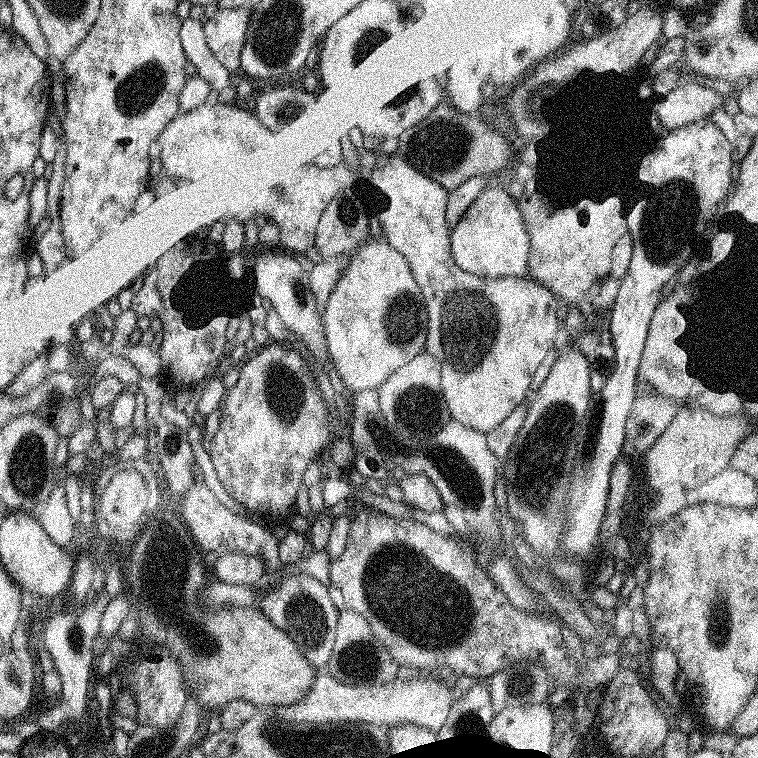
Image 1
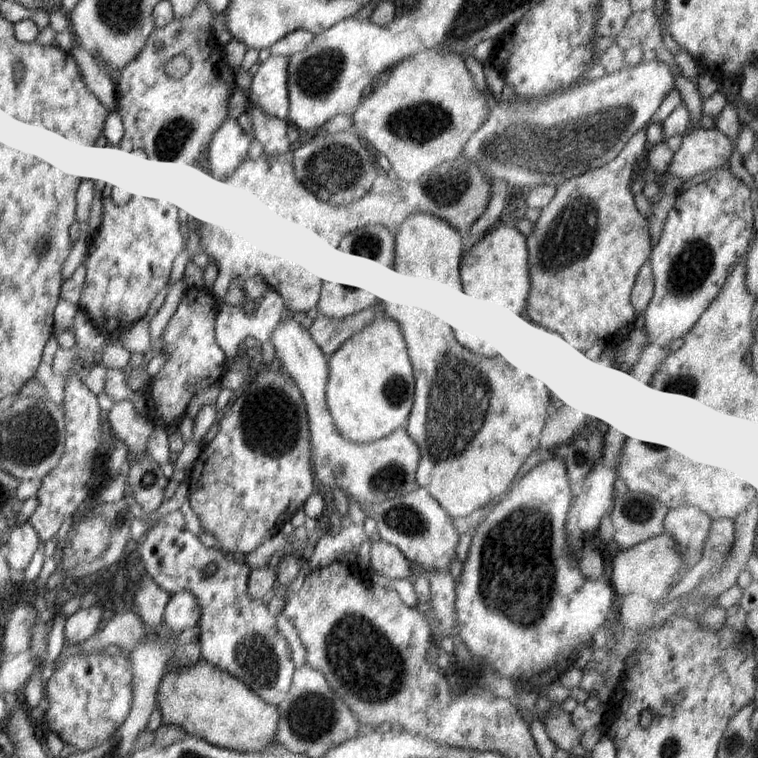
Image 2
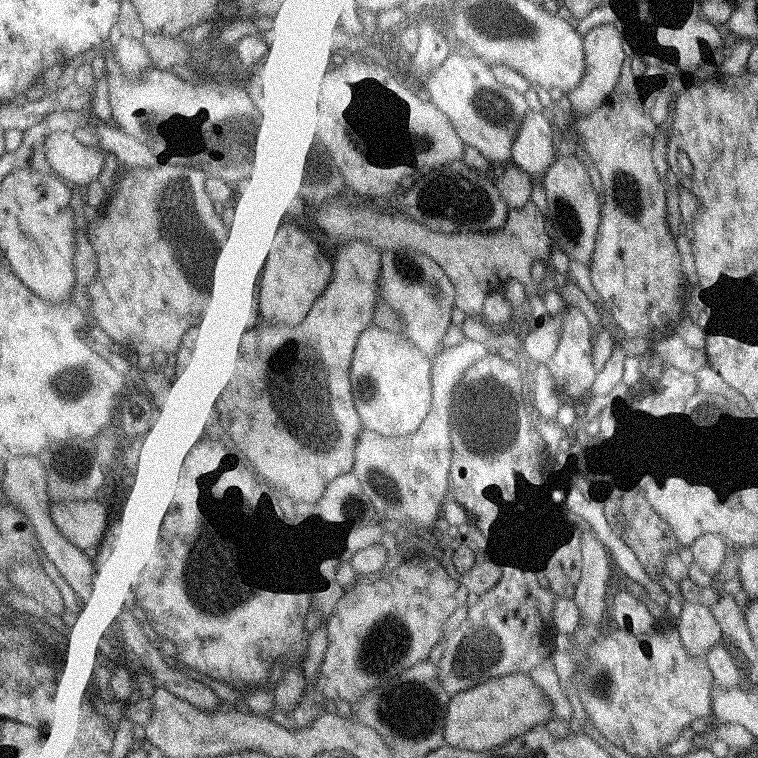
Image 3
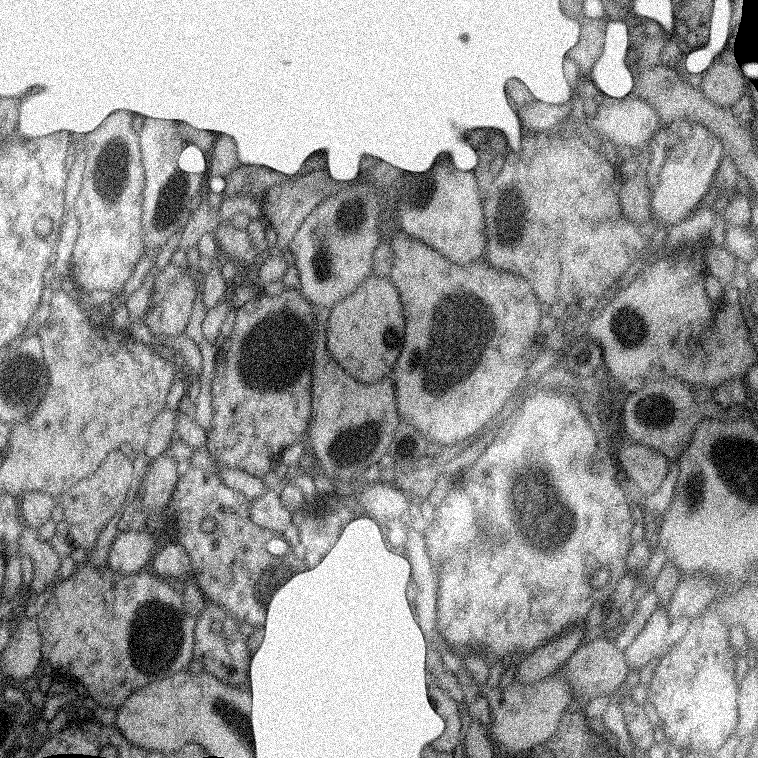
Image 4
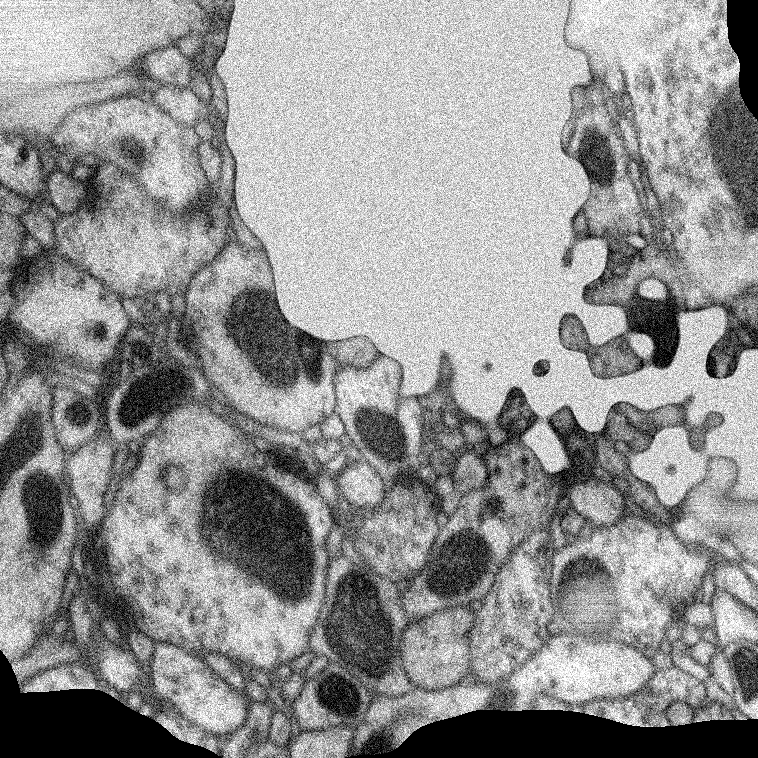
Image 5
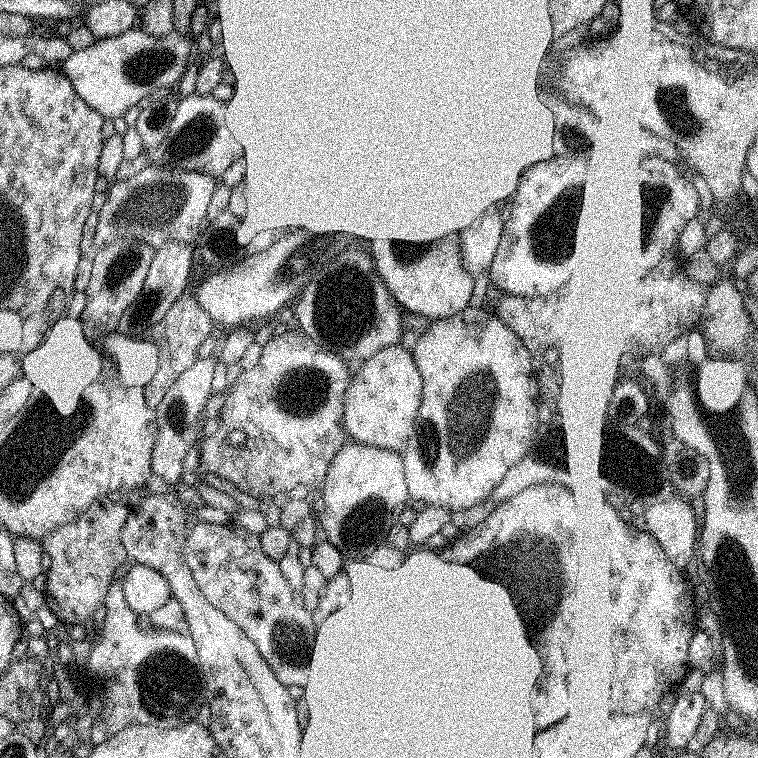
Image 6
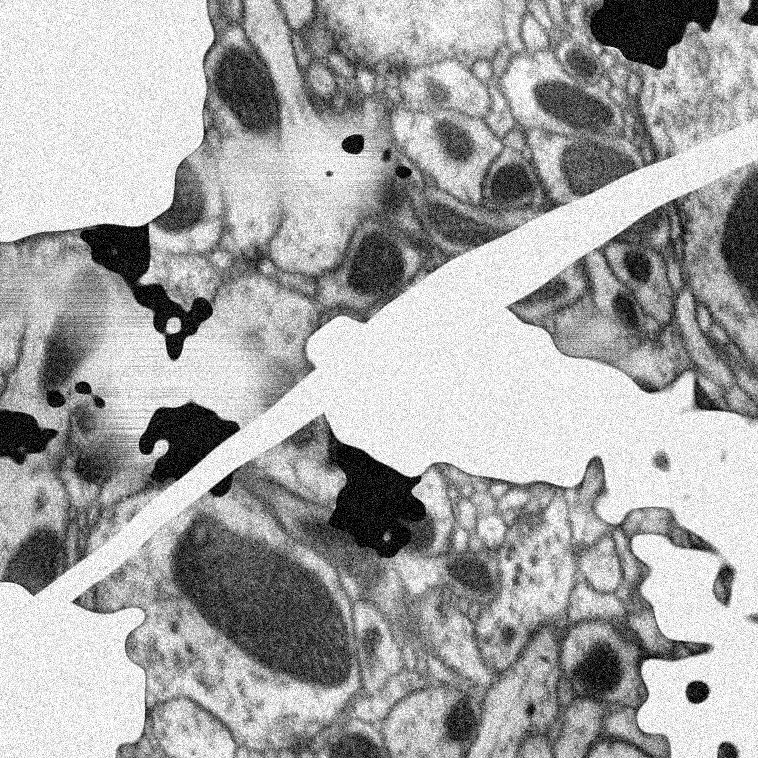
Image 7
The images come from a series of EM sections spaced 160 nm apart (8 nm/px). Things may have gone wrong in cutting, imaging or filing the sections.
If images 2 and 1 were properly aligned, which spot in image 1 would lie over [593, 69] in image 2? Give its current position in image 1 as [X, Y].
[566, 26]

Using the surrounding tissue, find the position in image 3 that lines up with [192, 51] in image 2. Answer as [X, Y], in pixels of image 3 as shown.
[596, 89]

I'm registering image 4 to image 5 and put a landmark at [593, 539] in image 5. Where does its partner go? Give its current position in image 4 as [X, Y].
[148, 580]

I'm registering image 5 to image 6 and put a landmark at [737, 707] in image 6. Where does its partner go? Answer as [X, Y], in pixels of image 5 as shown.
[49, 652]

